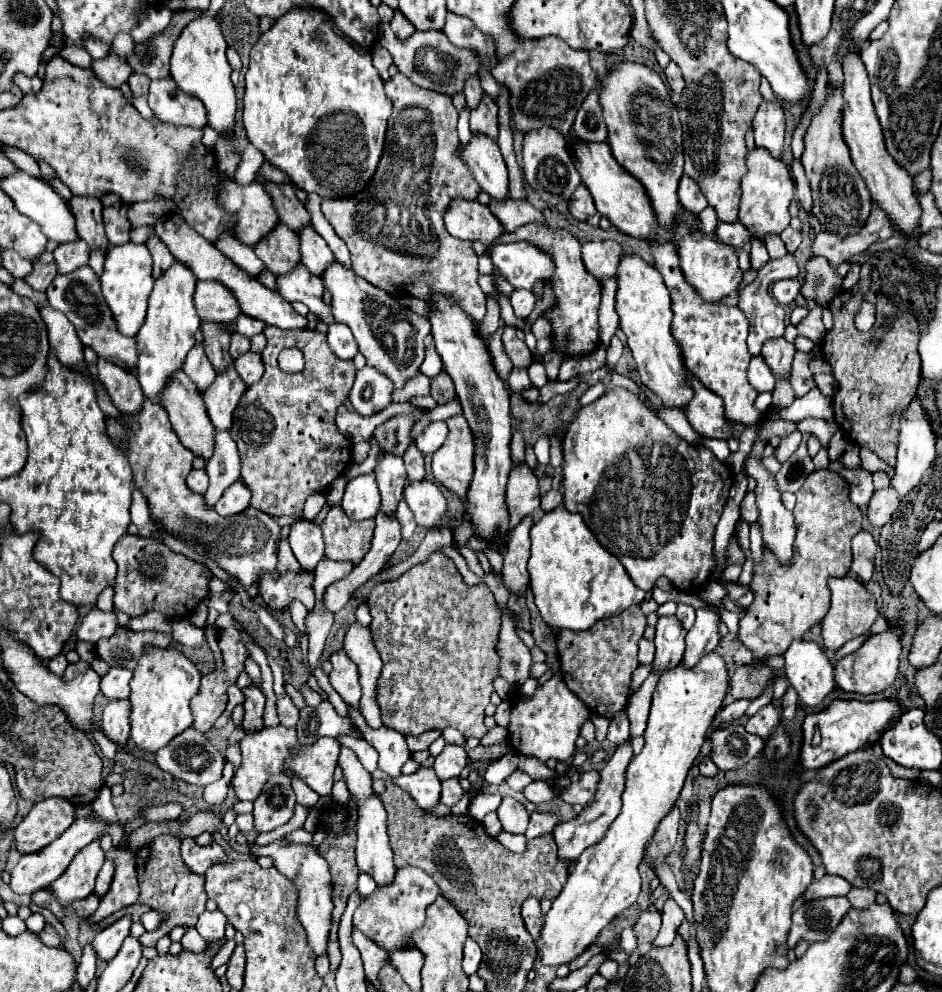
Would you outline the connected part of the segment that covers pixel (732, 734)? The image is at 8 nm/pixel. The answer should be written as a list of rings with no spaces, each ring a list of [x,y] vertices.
[[[725,724],[711,732],[711,760],[719,770],[735,770],[759,756],[765,748],[761,736],[745,732],[743,724]]]

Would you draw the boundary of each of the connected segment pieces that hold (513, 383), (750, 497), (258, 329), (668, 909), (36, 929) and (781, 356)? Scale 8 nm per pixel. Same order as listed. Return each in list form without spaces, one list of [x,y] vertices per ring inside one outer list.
[[[513,368],[511,376],[509,376],[509,388],[513,394],[523,394],[527,388],[531,388],[531,380],[527,376],[527,370],[525,368]]]
[[[753,491],[747,492],[743,498],[740,506],[740,516],[741,520],[745,520],[745,522],[749,522],[749,524],[757,522],[759,512],[757,512],[756,496]]]
[[[241,314],[241,316],[237,318],[235,326],[237,326],[237,332],[239,332],[239,334],[251,338],[251,336],[255,336],[255,334],[261,334],[261,332],[265,330],[267,324],[261,324],[261,320],[253,320],[251,316]]]
[[[667,898],[665,906],[663,906],[663,926],[659,930],[659,936],[655,938],[653,946],[669,946],[677,934],[679,924],[683,922],[683,910],[679,908],[679,904],[673,898]]]
[[[31,914],[31,916],[25,920],[25,924],[27,924],[27,930],[29,930],[29,932],[39,934],[39,932],[43,930],[43,926],[45,926],[45,918],[43,918],[41,914]]]
[[[785,338],[765,340],[765,344],[761,348],[761,356],[769,364],[775,378],[789,378],[793,354],[795,354],[795,346],[791,342],[787,342]]]

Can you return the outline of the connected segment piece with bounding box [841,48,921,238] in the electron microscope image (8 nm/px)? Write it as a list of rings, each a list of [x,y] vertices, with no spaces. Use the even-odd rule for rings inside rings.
[[[857,48],[847,50],[841,58],[841,64],[843,64],[843,76],[845,76],[843,86],[841,86],[841,94],[845,102],[843,112],[841,112],[843,114],[841,128],[843,128],[843,140],[851,152],[851,160],[855,168],[859,170],[861,178],[865,180],[873,196],[873,202],[877,202],[877,206],[887,212],[887,216],[893,220],[893,226],[897,230],[913,238],[917,234],[917,224],[921,216],[921,206],[913,192],[913,178],[909,176],[909,172],[905,172],[905,168],[899,168],[899,164],[889,156],[885,148],[881,124],[877,120],[871,92],[869,92],[869,76],[865,72],[865,66],[861,64],[859,50]]]

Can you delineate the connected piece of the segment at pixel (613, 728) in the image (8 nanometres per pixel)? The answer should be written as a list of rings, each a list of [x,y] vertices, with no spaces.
[[[619,712],[617,716],[613,716],[611,724],[609,724],[609,734],[607,740],[613,742],[615,746],[623,744],[629,740],[629,720],[625,716],[625,712]]]

